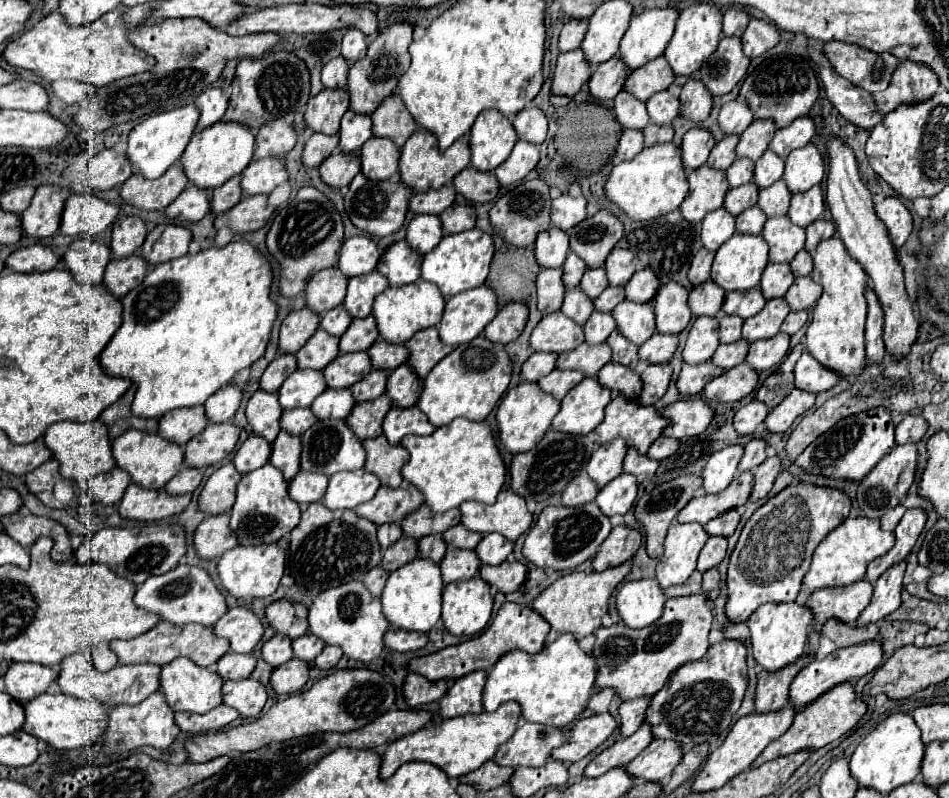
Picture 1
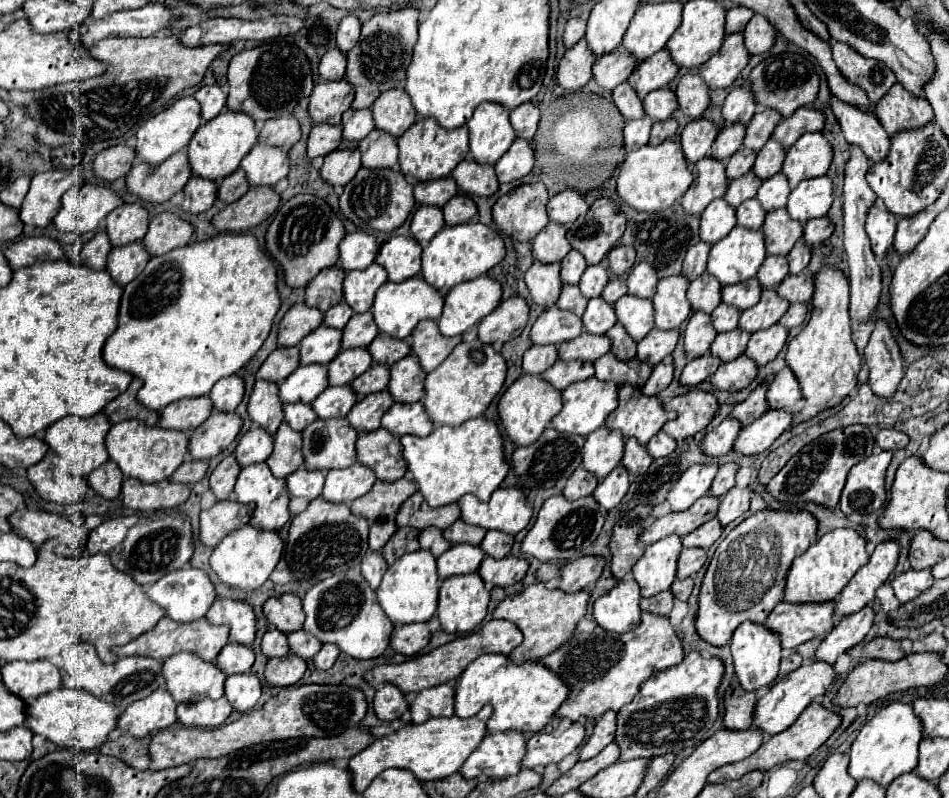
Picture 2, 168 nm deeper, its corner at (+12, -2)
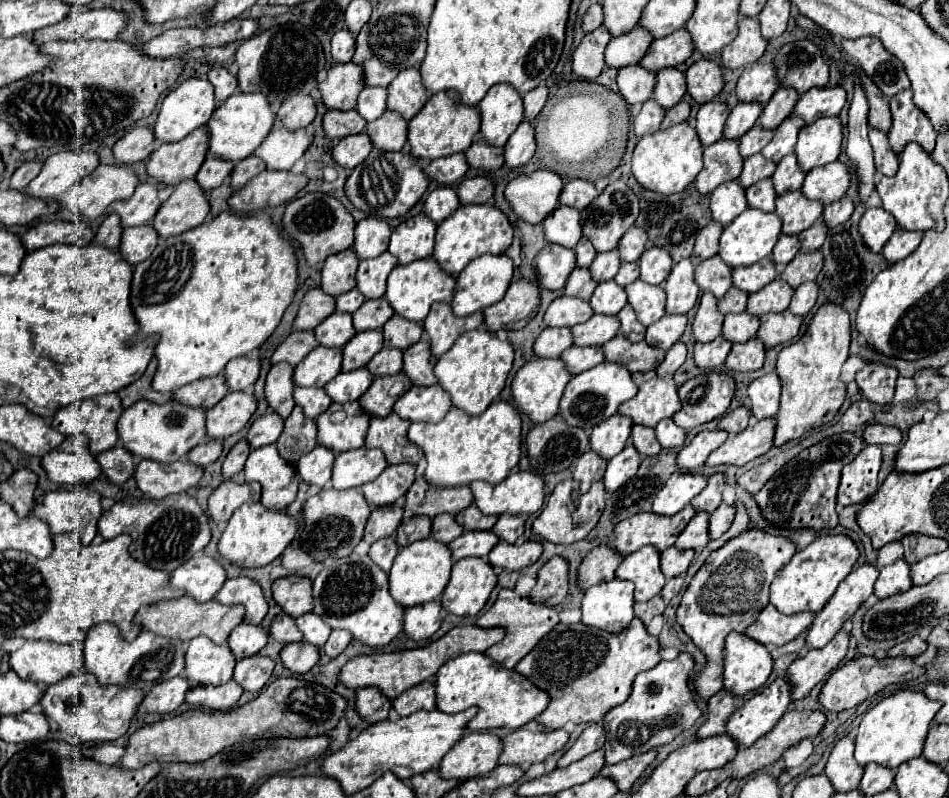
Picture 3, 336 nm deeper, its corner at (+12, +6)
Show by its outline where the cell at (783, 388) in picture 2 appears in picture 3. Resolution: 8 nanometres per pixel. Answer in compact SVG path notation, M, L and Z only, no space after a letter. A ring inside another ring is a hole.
M769 373L769 375L753 381L747 389L751 415L755 419L775 417L777 409L779 409L779 391L781 391L781 383L775 373Z

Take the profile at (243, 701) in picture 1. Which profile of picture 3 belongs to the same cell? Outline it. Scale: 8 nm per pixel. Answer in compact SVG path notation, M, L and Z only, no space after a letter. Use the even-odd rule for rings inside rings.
M255 655L255 657L241 659L241 661L237 663L233 679L235 679L245 691L257 693L257 691L261 691L261 687L269 681L273 669L275 669L275 661L273 661L271 657Z

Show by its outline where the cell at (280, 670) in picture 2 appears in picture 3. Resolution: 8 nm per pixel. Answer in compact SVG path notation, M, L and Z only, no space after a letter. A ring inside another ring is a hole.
M307 641L289 643L281 651L281 661L293 673L307 673L319 661L319 649Z

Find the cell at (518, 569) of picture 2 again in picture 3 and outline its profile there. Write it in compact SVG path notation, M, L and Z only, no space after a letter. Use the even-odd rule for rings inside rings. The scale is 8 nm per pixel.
M499 541L489 553L489 563L493 567L519 571L523 567L533 565L541 557L541 553L543 553L543 545L539 541L525 541L521 545Z

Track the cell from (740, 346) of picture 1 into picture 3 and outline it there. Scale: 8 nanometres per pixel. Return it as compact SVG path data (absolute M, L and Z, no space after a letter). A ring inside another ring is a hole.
M737 313L737 315L727 315L723 323L723 337L731 343L745 343L751 337L757 335L759 329L759 317L749 315L749 313Z

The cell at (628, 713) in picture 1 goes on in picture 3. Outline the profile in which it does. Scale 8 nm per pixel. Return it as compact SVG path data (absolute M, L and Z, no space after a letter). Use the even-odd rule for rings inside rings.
M595 723L595 725L589 725L581 737L569 747L569 751L557 761L557 767L567 767L571 765L573 761L579 761L583 759L585 755L601 749L605 743L605 729L601 723Z

